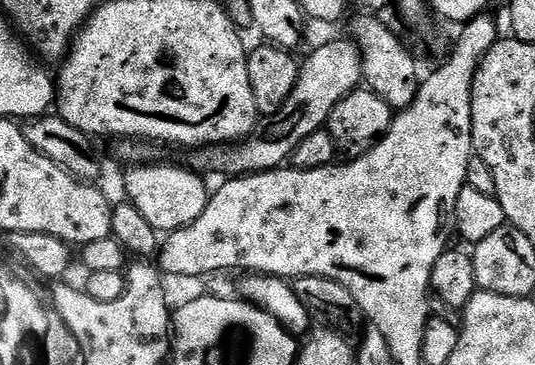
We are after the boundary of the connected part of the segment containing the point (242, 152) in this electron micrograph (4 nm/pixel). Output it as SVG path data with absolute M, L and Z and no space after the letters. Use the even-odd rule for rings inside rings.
M351 38L332 39L329 43L322 44L308 60L303 60L300 63L298 81L294 85L286 105L282 105L282 109L277 115L261 122L256 130L241 142L231 145L213 145L193 150L191 152L191 170L197 173L217 171L218 174L224 175L220 177L239 177L254 175L258 171L275 171L283 168L291 160L294 149L298 149L298 145L302 145L302 141L306 141L306 137L310 137L310 133L321 130L327 124L334 105L338 105L338 101L345 99L351 91L357 90L361 86L363 78L364 70L360 60L360 49Z

